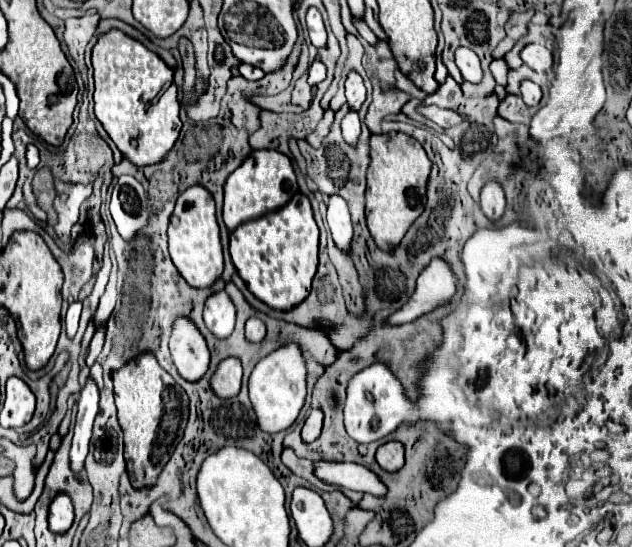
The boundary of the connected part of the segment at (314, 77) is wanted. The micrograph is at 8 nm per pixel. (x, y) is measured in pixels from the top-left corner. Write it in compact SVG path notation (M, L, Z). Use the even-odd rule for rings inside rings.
M315 61L315 63L311 65L311 69L309 69L309 85L315 87L315 85L321 83L325 77L327 77L327 69L325 69L325 65L323 65L321 61Z

